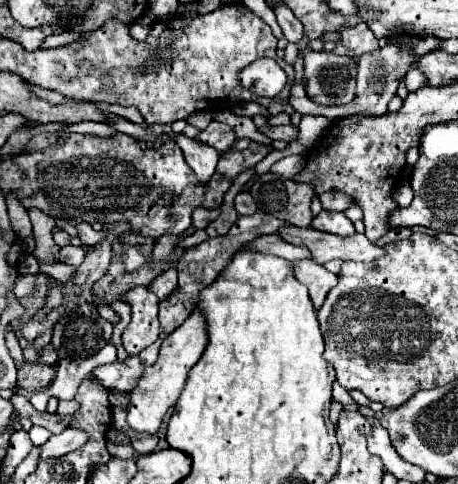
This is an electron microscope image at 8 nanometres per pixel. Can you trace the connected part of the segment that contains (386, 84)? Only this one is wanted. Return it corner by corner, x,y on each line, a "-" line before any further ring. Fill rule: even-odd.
304,35
303,38
297,43
298,57
294,64
295,86
291,88
291,96
289,96
289,104
299,112
299,114
313,114
313,116
327,116
329,120
335,118
347,118
347,116
355,116
355,112
365,112
367,116
383,116
387,112
387,104
389,100
395,96
397,92
397,84
399,80
407,74
407,70
411,68
411,58
405,50
401,50
397,44
387,44
385,48
379,48
377,52
365,54
361,56
361,64
359,64
359,74
357,74
357,96
355,100
351,100
349,104
343,106
321,106
315,104
313,100
309,100
309,96
305,96
305,88
301,78
304,76
303,57
302,52
308,46
309,38

